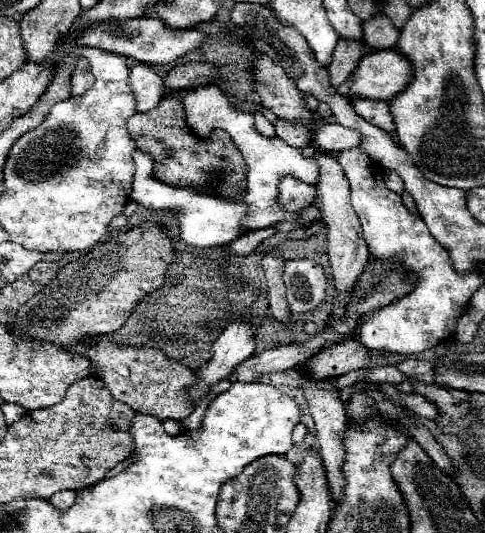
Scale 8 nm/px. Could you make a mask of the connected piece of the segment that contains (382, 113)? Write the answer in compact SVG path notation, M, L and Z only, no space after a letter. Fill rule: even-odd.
M351 99L353 109L367 119L371 125L383 129L385 133L391 135L391 139L399 144L399 139L395 135L395 123L393 123L393 115L389 111L389 101L381 101L381 99Z

